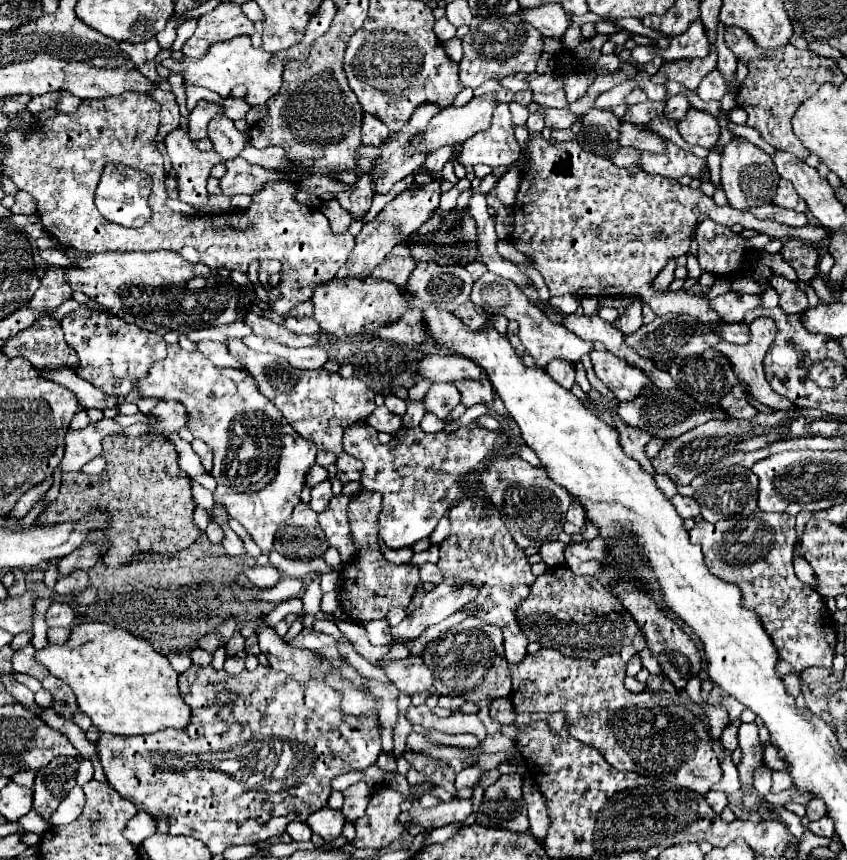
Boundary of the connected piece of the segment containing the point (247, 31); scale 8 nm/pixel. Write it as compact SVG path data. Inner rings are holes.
M222 2L208 14L200 16L196 32L184 44L184 56L202 56L210 44L224 42L242 34L252 36L254 24L242 14L238 4Z

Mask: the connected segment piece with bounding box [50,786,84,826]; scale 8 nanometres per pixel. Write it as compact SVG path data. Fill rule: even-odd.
M74 786L74 788L68 792L66 800L64 800L64 802L58 806L58 810L52 814L50 824L52 824L52 826L64 826L64 824L74 822L74 820L80 816L82 806L84 806L84 792L82 792L80 786Z

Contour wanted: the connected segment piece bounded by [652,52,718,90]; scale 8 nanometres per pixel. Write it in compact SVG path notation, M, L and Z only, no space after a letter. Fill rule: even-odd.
M708 54L708 58L694 58L692 62L664 62L660 72L652 76L654 84L664 84L666 80L682 82L686 88L696 90L700 80L716 68L718 54Z

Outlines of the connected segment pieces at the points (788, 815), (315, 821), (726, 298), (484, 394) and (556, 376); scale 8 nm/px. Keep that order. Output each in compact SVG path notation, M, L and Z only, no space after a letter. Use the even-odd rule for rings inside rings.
M774 806L774 810L776 810L776 816L781 817L781 821L787 826L790 834L797 839L801 838L804 832L801 818L783 807Z
M322 808L322 810L316 810L308 816L308 826L320 834L324 838L324 842L332 842L336 840L338 836L342 836L342 828L346 824L346 818L342 814L342 810L332 810L332 808Z
M728 292L728 294L714 298L710 304L726 322L742 322L742 318L748 310L758 308L762 304L762 296L760 294Z
M464 380L464 382L450 382L462 394L462 404L486 404L492 408L492 384L488 380Z
M554 358L552 362L548 362L548 366L546 366L546 372L550 374L550 378L554 380L554 382L558 382L560 386L564 386L564 388L572 388L572 384L576 382L574 380L574 366L570 364L570 362L564 362L562 358Z

